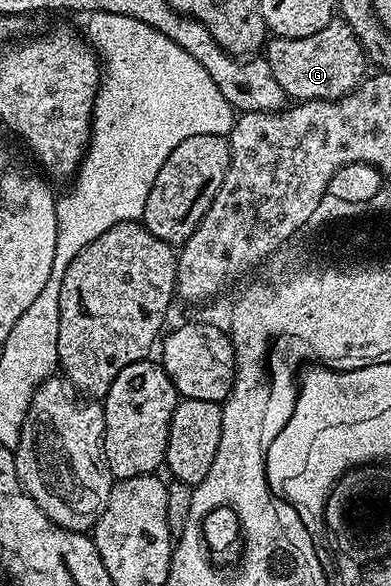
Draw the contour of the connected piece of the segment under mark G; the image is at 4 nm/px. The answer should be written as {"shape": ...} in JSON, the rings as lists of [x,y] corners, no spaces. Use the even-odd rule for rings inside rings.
{"shape":[[[334,16],[327,28],[319,28],[319,32],[311,32],[311,36],[270,37],[263,56],[268,60],[275,80],[279,80],[279,88],[283,88],[290,99],[302,102],[334,102],[350,94],[367,74],[365,49],[359,44],[355,32],[351,32],[349,25],[340,16]]]}

